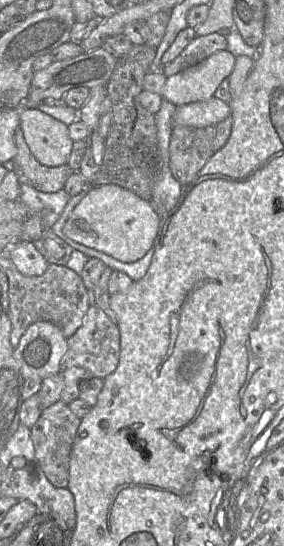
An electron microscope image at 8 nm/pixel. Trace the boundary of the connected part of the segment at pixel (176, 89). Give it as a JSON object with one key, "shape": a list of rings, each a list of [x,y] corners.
{"shape":[[[227,49],[215,52],[198,64],[168,77],[160,96],[177,107],[210,99],[222,81],[231,75],[235,58]]]}

